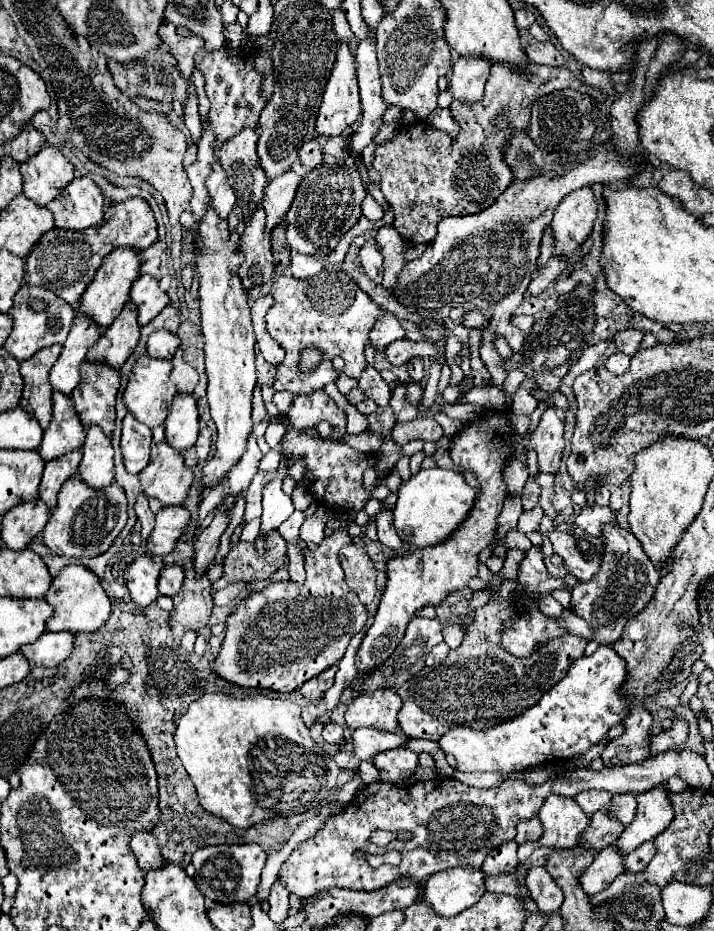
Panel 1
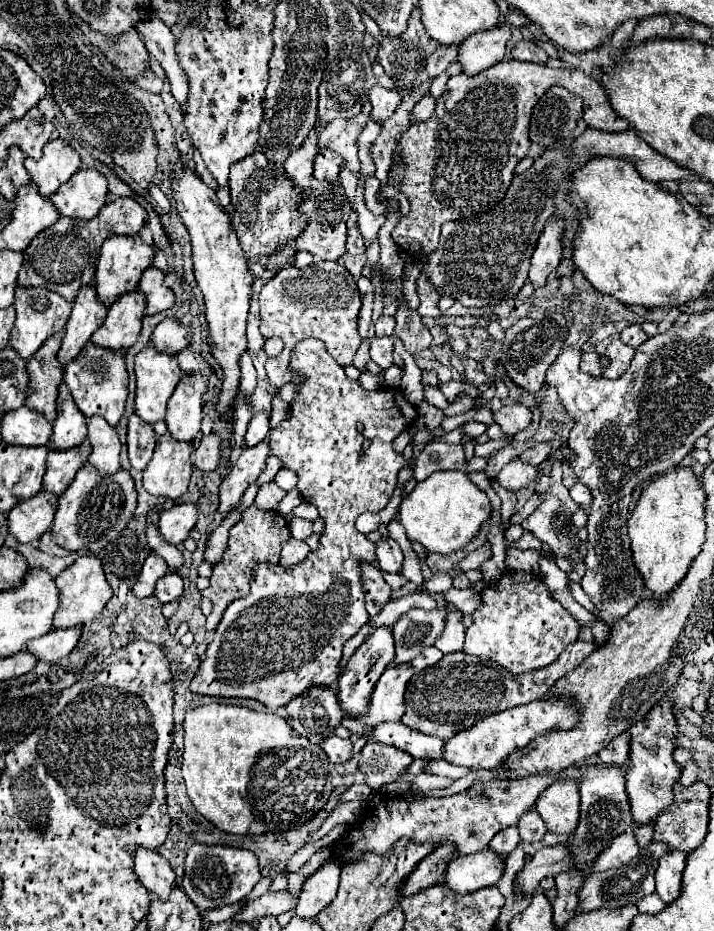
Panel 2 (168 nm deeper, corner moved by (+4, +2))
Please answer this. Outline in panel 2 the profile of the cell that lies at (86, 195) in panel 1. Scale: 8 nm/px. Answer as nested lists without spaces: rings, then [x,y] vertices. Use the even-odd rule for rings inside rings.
[[[79,169],[49,201],[57,207],[61,217],[93,219],[105,203],[107,179],[93,169]]]

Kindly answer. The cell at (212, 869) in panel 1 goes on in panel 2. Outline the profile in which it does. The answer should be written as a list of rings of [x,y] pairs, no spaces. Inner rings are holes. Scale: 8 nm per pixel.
[[[193,845],[187,849],[185,875],[181,887],[191,897],[191,901],[199,907],[199,911],[209,911],[215,907],[231,905],[245,899],[253,887],[261,881],[259,861],[253,851],[237,849],[237,847],[221,847],[221,845]]]

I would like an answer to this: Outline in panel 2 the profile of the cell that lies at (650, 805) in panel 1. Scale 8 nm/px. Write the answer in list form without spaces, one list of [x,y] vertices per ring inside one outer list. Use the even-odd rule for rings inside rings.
[[[665,697],[653,707],[653,713],[645,717],[645,721],[633,725],[629,729],[631,733],[631,757],[633,769],[625,773],[627,779],[627,795],[631,803],[631,815],[633,823],[637,827],[653,823],[661,813],[665,813],[673,805],[673,785],[679,779],[681,769],[673,761],[673,749],[675,749],[675,737],[677,737],[677,725],[675,717],[671,713],[671,701]]]

